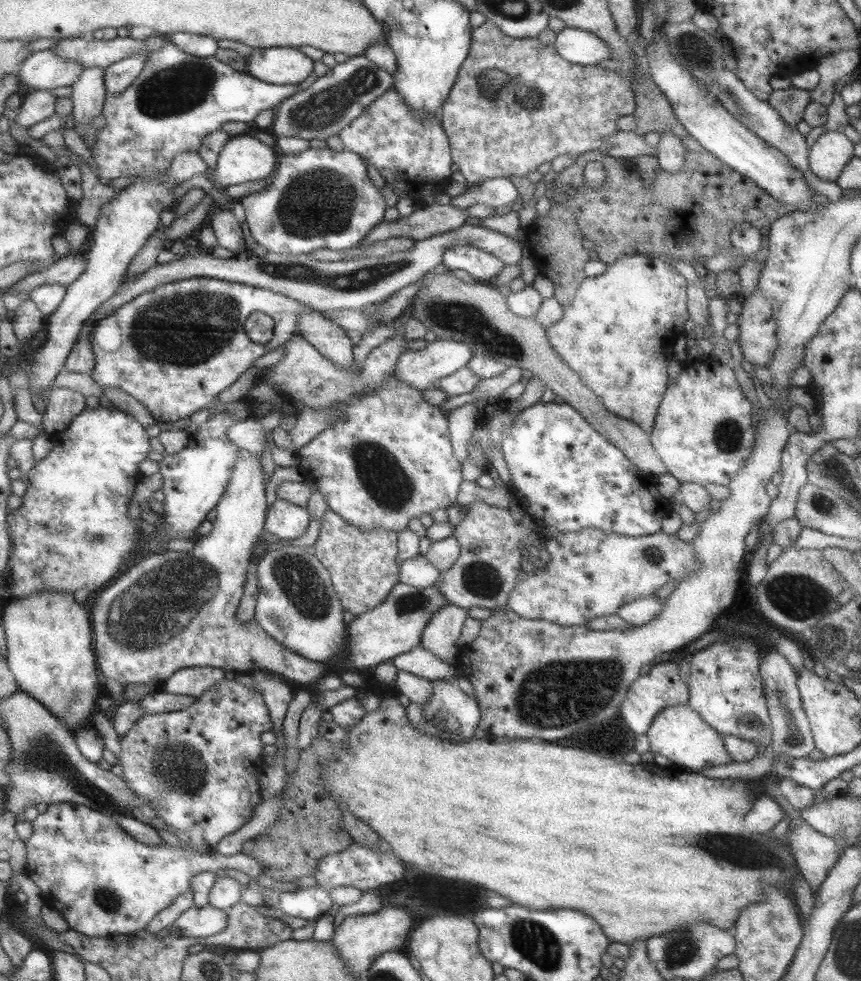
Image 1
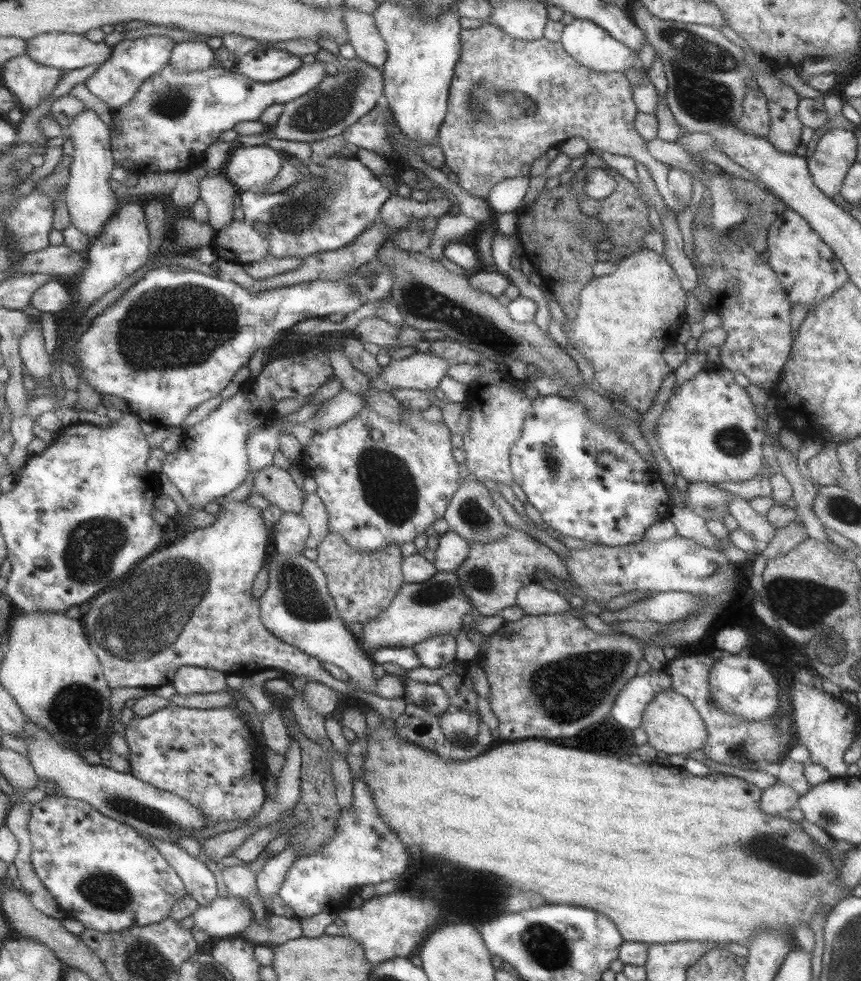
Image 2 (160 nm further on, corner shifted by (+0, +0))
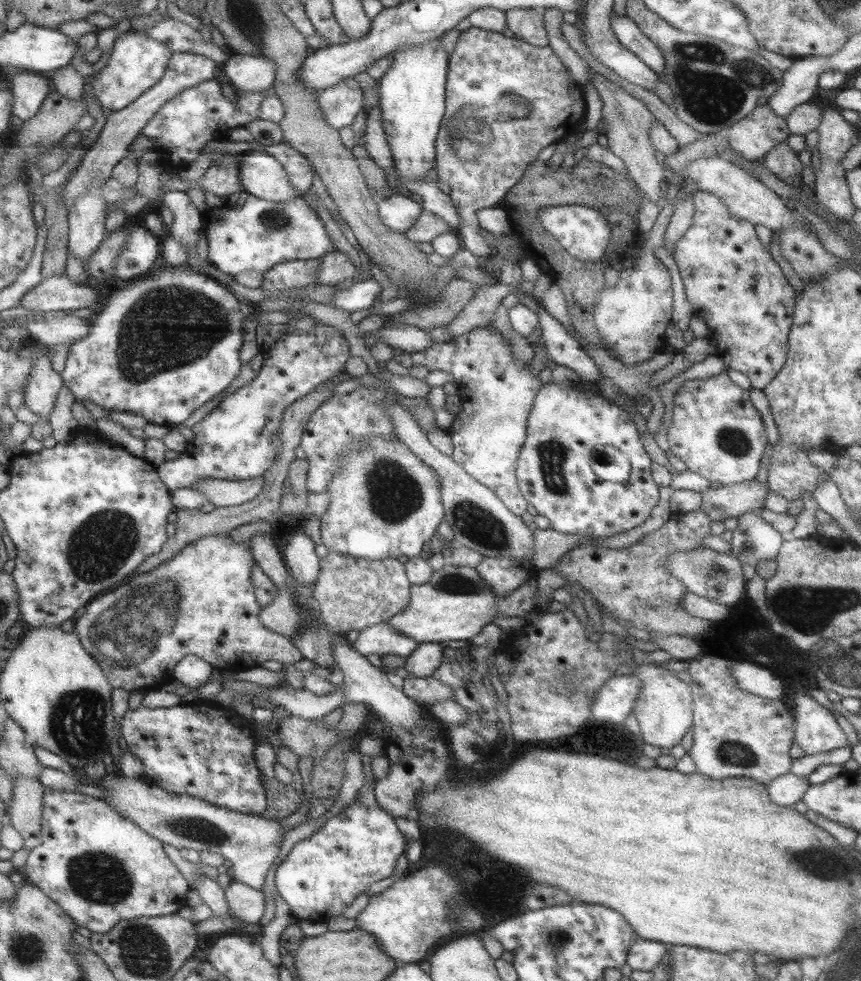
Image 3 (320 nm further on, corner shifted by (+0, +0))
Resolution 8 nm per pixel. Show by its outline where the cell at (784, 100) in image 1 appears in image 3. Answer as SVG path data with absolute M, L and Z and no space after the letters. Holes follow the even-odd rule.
M786 140L780 142L762 158L764 167L779 180L788 185L795 185L801 178L801 168L798 153L789 149Z

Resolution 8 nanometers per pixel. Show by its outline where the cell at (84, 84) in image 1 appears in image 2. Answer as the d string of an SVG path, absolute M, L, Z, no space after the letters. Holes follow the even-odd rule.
M86 108L71 118L65 130L74 146L68 166L68 183L64 187L65 206L69 212L69 223L91 242L99 237L103 226L119 206L109 187L110 174L115 165L110 151L110 129L90 108Z

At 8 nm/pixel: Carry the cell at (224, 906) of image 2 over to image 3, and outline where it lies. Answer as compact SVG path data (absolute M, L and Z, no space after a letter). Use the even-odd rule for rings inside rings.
M231 880L224 889L229 920L237 923L257 923L263 916L266 902L265 890L255 890L242 882Z

